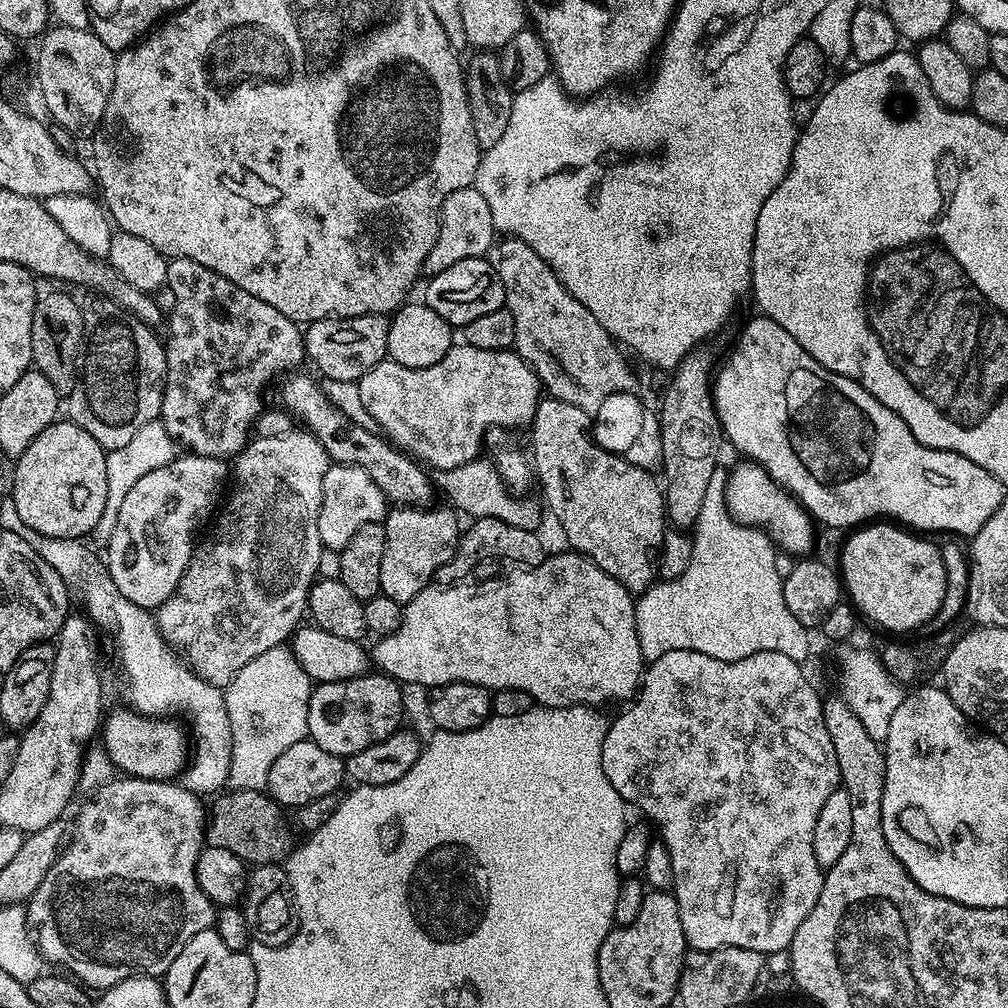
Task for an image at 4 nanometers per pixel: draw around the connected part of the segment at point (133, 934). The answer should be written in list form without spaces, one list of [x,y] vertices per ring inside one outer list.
[[[126,775],[113,778],[108,783],[100,785],[89,796],[92,797],[81,806],[80,817],[76,820],[76,828],[74,824],[70,832],[70,839],[64,845],[63,851],[50,866],[50,870],[47,870],[41,885],[27,900],[26,915],[34,943],[39,948],[41,957],[49,965],[57,964],[60,967],[57,969],[63,970],[69,977],[75,978],[81,985],[87,986],[89,989],[113,988],[115,984],[131,976],[163,977],[174,962],[174,958],[178,958],[178,954],[182,954],[182,946],[186,946],[186,942],[190,942],[190,938],[194,938],[194,934],[202,934],[202,930],[212,928],[216,922],[217,905],[213,904],[212,899],[206,894],[202,894],[196,881],[196,863],[200,857],[200,849],[206,844],[205,805],[203,808],[199,800],[201,797],[184,787],[183,783],[172,780],[147,780]]]

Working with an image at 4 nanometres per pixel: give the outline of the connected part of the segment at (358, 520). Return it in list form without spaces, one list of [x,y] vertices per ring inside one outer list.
[[[329,463],[322,478],[322,506],[318,510],[318,538],[325,549],[344,548],[361,526],[381,523],[389,511],[389,501],[384,499],[382,490],[374,486],[374,478],[370,478],[362,466]]]

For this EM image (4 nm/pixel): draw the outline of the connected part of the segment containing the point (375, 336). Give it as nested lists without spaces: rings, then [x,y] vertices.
[[[351,316],[350,318],[315,320],[303,329],[304,355],[316,363],[319,375],[325,381],[337,380],[340,384],[359,382],[388,354],[388,316]]]

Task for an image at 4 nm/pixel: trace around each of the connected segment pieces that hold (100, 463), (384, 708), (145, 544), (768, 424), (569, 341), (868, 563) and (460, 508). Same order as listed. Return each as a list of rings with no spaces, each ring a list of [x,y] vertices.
[[[71,422],[50,425],[21,456],[15,457],[10,498],[18,518],[50,538],[87,537],[106,510],[106,450],[86,430]]]
[[[365,674],[342,682],[316,684],[308,700],[307,735],[322,750],[346,758],[382,742],[401,727],[404,696],[401,685],[387,674]]]
[[[180,454],[166,466],[150,470],[150,474],[138,478],[138,482],[130,486],[130,491],[127,492],[118,510],[118,522],[114,522],[114,530],[106,545],[108,573],[110,578],[114,578],[114,586],[118,586],[122,598],[130,598],[134,606],[155,610],[162,606],[162,602],[166,602],[166,598],[170,598],[170,594],[174,594],[178,582],[182,582],[186,574],[192,557],[192,531],[196,528],[196,520],[207,521],[221,503],[220,491],[224,488],[224,479],[227,476],[229,479],[230,476],[229,465],[227,468],[224,464],[227,463],[219,456]]]
[[[756,314],[756,317],[741,330],[740,337],[737,338],[736,345],[733,346],[732,353],[728,356],[728,361],[721,368],[719,365],[715,369],[712,382],[712,401],[716,407],[723,439],[727,443],[729,440],[744,455],[741,457],[747,458],[753,464],[762,465],[774,483],[786,489],[808,511],[813,521],[820,523],[821,520],[822,523],[829,524],[832,528],[852,530],[865,522],[875,521],[877,518],[891,518],[901,525],[911,526],[924,534],[957,532],[960,536],[971,538],[976,535],[978,530],[982,530],[982,526],[988,521],[990,514],[994,514],[994,510],[998,510],[998,506],[1002,506],[1002,502],[1006,498],[1006,485],[998,478],[994,478],[994,474],[982,470],[982,466],[970,462],[970,458],[962,458],[962,454],[957,452],[922,446],[914,438],[914,434],[910,434],[910,426],[906,426],[906,422],[902,422],[902,418],[898,418],[898,414],[894,414],[894,410],[882,406],[882,402],[878,402],[878,398],[871,396],[858,381],[846,378],[842,374],[834,374],[823,368],[818,362],[814,362],[814,358],[810,358],[810,354],[806,354],[806,350],[802,350],[802,346],[798,346],[798,342],[794,338],[790,338],[790,334],[786,334],[786,330],[782,330],[782,326],[778,326],[778,322],[774,322],[763,314]]]
[[[510,236],[499,241],[500,260],[495,261],[496,273],[504,284],[504,302],[514,314],[514,338],[516,343],[514,351],[532,367],[534,374],[539,378],[543,391],[553,400],[561,400],[570,406],[578,406],[578,410],[589,414],[596,413],[605,402],[608,395],[616,392],[641,391],[636,376],[632,373],[630,365],[624,361],[625,353],[621,345],[613,340],[612,335],[604,329],[602,322],[562,286],[560,279],[554,274],[554,270],[526,242],[522,242],[516,236]]]
[[[872,522],[857,527],[849,536],[838,568],[847,595],[852,595],[851,603],[888,634],[912,634],[923,629],[946,594],[946,570],[939,547],[892,522]]]
[[[477,458],[462,466],[443,468],[431,473],[435,487],[446,494],[448,501],[459,512],[471,519],[482,517],[498,518],[512,526],[535,531],[540,522],[540,510],[536,503],[528,498],[517,498],[512,495],[495,465],[488,459]]]

